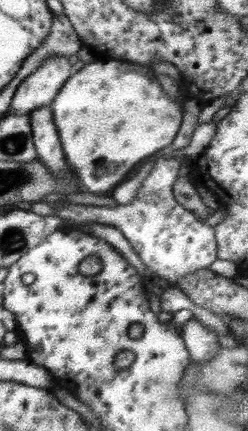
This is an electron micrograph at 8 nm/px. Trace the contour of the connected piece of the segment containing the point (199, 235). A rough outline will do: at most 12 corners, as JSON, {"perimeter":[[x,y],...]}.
{"perimeter":[[156,159],[133,201],[54,215],[120,230],[169,285],[217,259],[214,229],[173,197]]}

